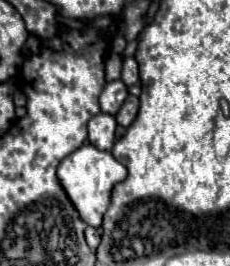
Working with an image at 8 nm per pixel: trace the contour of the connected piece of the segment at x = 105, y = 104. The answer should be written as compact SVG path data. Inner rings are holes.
M111 81L105 85L101 97L99 97L99 103L101 103L101 111L107 113L107 115L115 115L119 111L119 107L123 105L127 97L127 87L123 81Z

